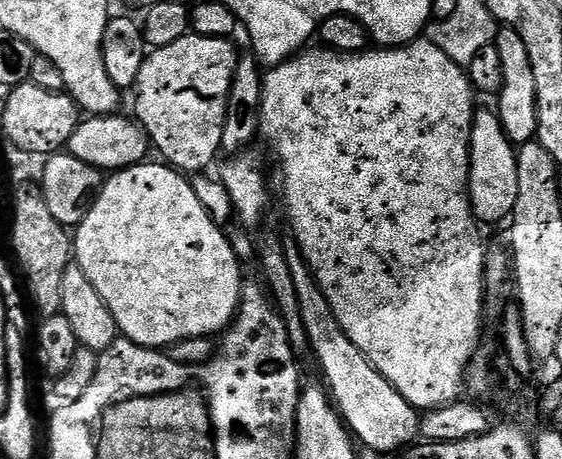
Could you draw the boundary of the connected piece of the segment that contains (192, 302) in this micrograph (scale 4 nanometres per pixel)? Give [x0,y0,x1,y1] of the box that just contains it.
[72,162,244,350]

